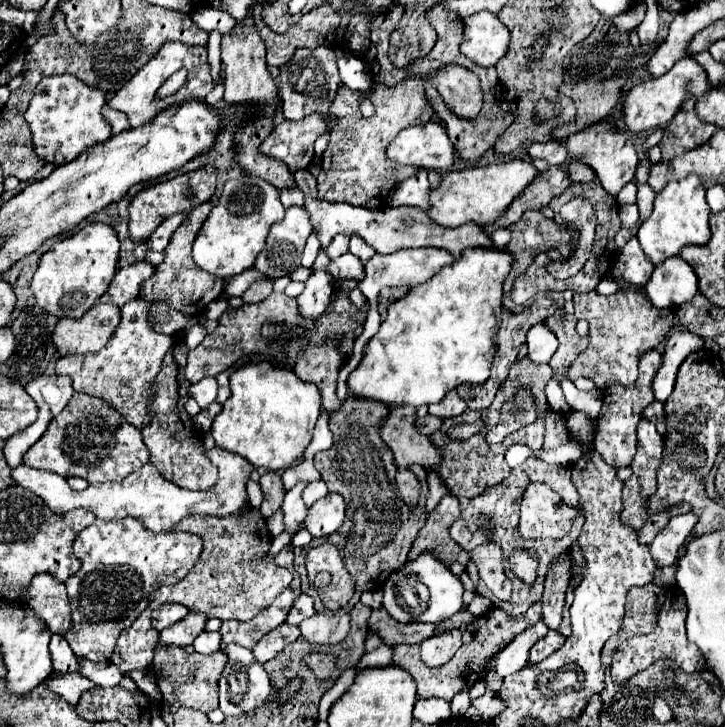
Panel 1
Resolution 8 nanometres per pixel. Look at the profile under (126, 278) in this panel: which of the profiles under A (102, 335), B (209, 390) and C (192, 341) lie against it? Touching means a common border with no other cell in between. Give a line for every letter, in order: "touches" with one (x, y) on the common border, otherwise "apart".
A: touches (111, 303)
B: apart
C: apart

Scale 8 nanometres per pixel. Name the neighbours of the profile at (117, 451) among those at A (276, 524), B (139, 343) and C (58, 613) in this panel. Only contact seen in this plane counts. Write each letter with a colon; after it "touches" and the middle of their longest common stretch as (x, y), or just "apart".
A: apart
B: touches (110, 406)
C: apart

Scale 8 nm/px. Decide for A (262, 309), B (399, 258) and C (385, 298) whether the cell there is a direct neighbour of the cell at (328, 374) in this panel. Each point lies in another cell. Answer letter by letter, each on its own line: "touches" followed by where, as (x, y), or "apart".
A: touches (312, 346)
B: touches (338, 382)
C: apart

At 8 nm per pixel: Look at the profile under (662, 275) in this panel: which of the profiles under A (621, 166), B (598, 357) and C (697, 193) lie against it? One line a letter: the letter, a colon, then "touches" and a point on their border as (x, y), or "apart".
A: apart
B: touches (654, 305)
C: touches (666, 259)

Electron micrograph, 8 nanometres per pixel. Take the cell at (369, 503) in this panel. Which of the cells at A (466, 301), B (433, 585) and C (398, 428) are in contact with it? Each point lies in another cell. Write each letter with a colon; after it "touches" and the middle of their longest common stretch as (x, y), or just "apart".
A: touches (369, 399)
B: touches (398, 567)
C: touches (385, 442)

